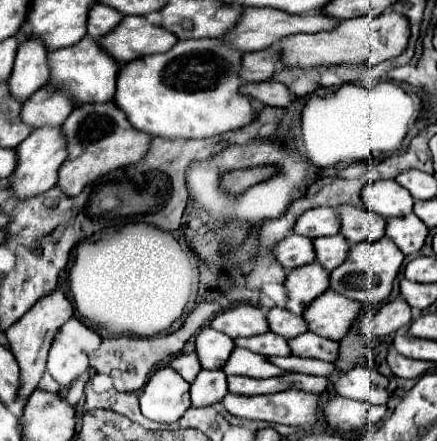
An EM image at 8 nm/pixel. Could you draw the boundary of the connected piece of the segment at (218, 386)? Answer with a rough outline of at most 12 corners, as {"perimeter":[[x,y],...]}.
{"perimeter":[[203,369],[191,383],[193,407],[219,403],[227,395],[221,369]]}

